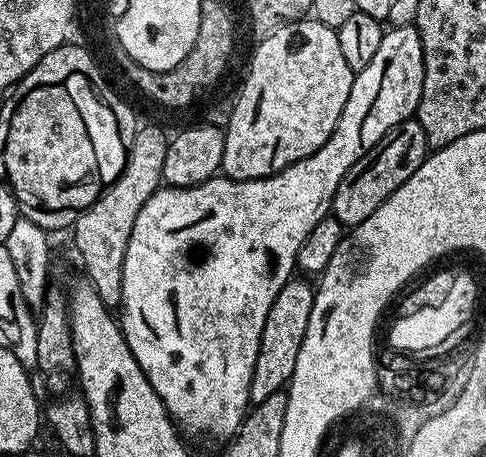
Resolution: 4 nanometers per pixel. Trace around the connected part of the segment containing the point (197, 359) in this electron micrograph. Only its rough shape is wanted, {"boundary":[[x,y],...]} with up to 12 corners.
{"boundary":[[389,26],[332,136],[161,186],[118,322],[185,436],[235,436],[262,325],[346,173],[413,118]]}

